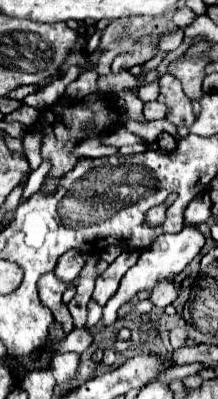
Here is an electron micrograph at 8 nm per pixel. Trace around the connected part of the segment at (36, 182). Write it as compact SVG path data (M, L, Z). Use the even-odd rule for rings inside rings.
M43 159L43 163L41 163L35 171L29 173L29 177L27 177L27 187L25 187L25 193L23 193L23 199L27 199L27 195L37 193L37 191L41 189L41 185L43 185L45 177L49 175L49 171L51 171L51 161L49 161L49 159Z

